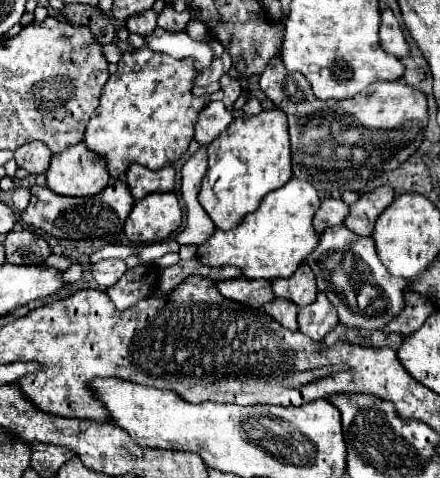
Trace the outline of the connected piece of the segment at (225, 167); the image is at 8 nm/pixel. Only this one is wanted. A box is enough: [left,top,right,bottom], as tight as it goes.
[199,110,291,230]

